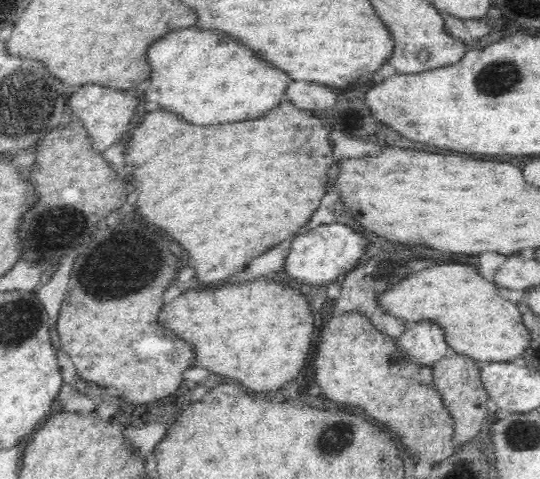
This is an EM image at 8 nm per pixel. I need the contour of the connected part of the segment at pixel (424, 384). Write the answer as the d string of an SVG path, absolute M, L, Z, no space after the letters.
M361 312L340 313L337 317L328 319L321 331L319 343L315 343L315 381L327 400L349 407L349 411L359 411L381 427L387 427L394 436L399 436L416 461L443 461L459 448L453 442L455 420L445 408L443 398L433 384L434 366L412 363L407 352L401 351L397 346L396 339L385 332L379 332L369 317Z

